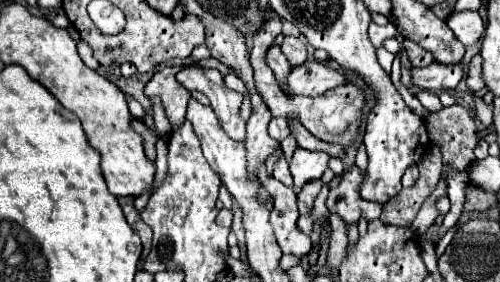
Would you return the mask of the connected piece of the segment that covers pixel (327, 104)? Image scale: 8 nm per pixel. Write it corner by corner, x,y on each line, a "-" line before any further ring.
269,16
265,26
261,26
261,30
253,36
253,50
251,50
251,64
255,70
255,82
257,82
257,90
261,94
261,98
265,100
265,104
269,106
273,116
287,116
287,114
297,114
301,124
319,140
329,142
329,144
341,144
341,146
349,146
355,144
359,138
359,128
361,128
361,120
363,120
363,104
365,104
365,90
355,86
355,84
345,84
345,86
337,86
333,90
323,92
321,96
295,96
295,98
285,98
285,94
281,92
281,88
275,79
272,70
269,70
265,56
267,50
273,46
275,38
281,34
281,18
277,16

